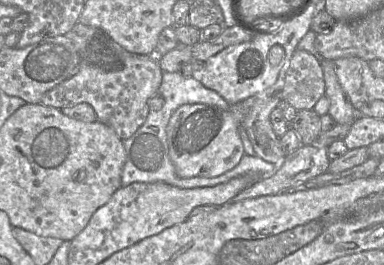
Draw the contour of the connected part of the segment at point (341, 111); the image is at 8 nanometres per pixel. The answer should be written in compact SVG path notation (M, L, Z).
M325 58L320 63L325 82L325 95L329 99L328 114L336 124L352 124L358 114L341 88L333 61Z

